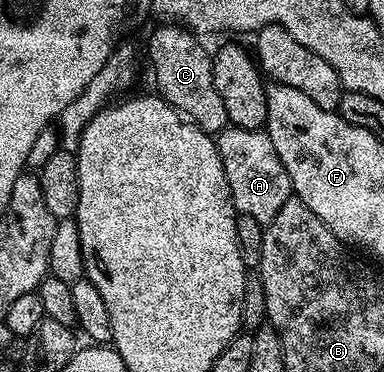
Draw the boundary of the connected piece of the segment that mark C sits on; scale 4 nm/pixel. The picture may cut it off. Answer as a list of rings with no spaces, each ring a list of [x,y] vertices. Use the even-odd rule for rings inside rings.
[[[160,23],[155,27],[157,29],[148,37],[148,61],[152,64],[152,77],[156,80],[155,92],[204,133],[215,135],[229,128],[222,95],[218,95],[218,87],[214,87],[212,53],[204,50],[200,42],[203,40],[183,25]]]

